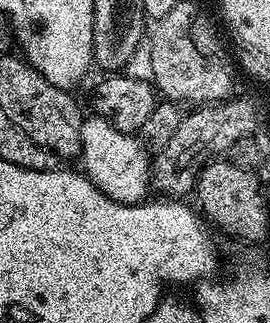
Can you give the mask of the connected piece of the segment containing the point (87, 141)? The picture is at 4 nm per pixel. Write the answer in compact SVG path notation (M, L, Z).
M100 117L86 118L81 124L80 166L83 173L107 197L120 203L139 203L151 191L151 155L136 134L121 131Z

